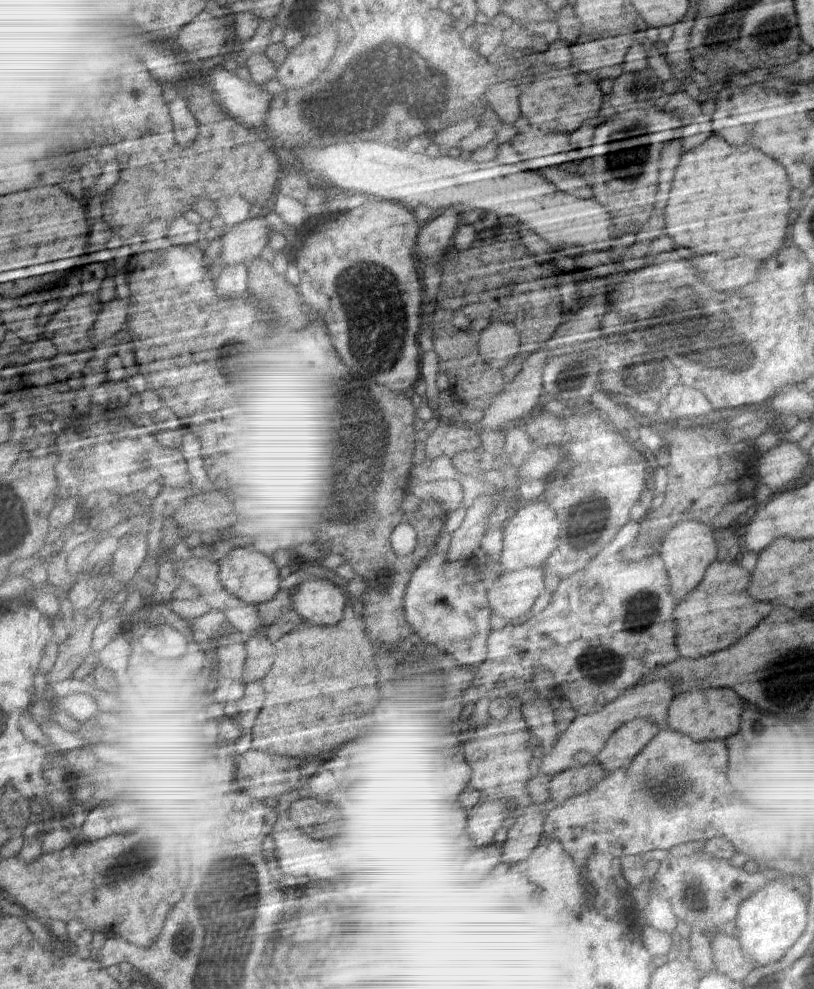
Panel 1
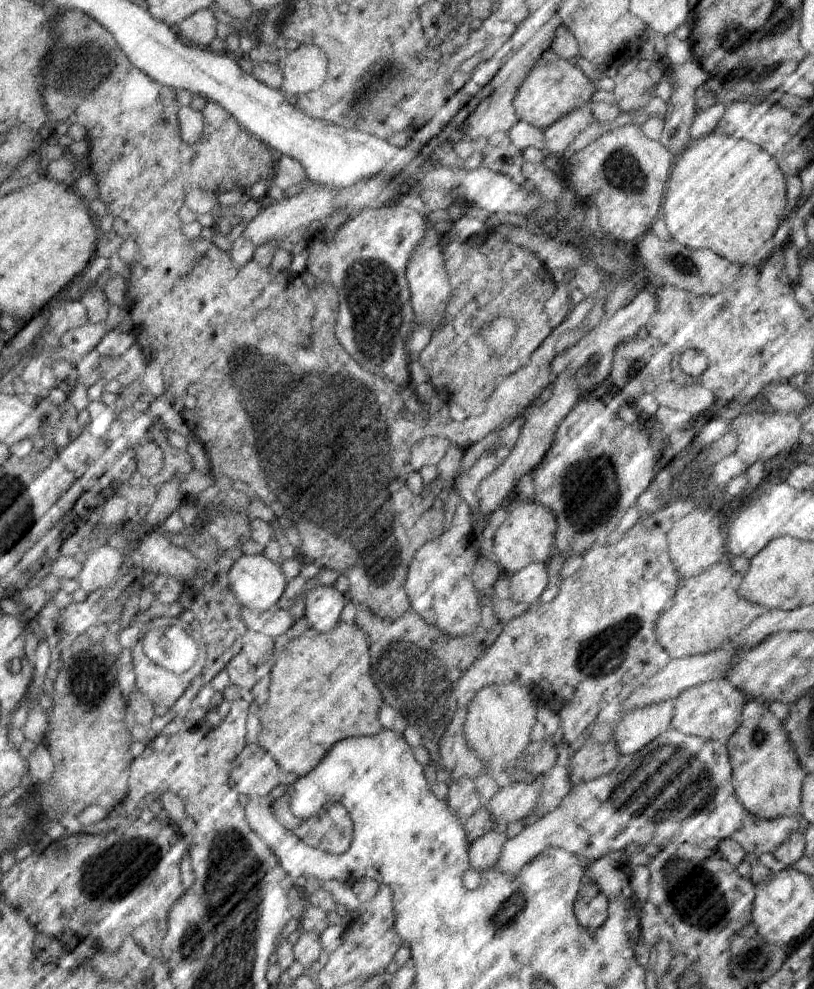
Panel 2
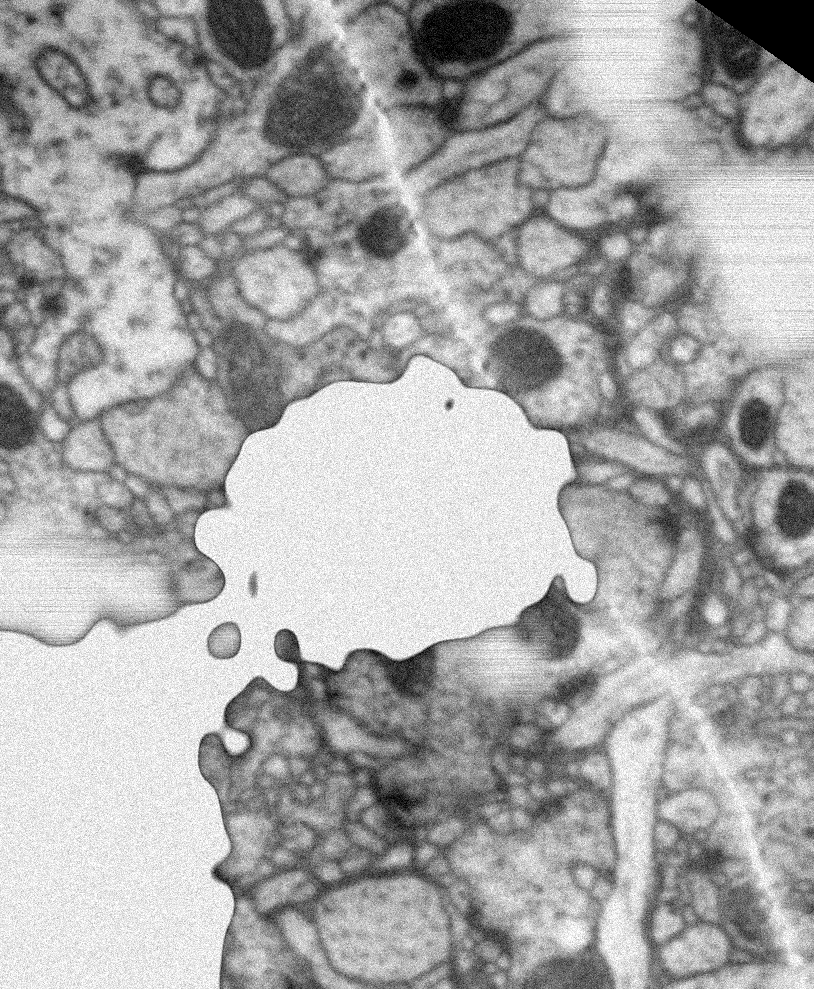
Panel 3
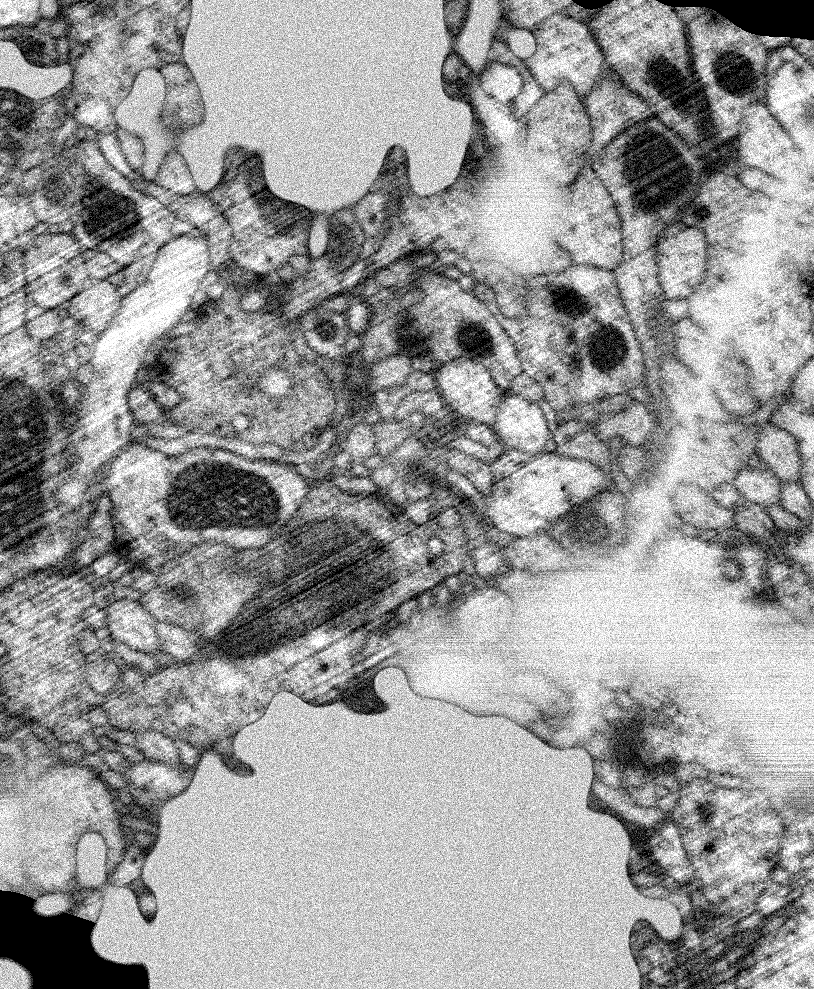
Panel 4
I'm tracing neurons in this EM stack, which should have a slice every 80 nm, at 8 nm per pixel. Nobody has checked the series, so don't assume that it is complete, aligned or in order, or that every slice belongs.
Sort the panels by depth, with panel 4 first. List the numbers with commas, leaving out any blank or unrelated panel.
4, 1, 2, 3

